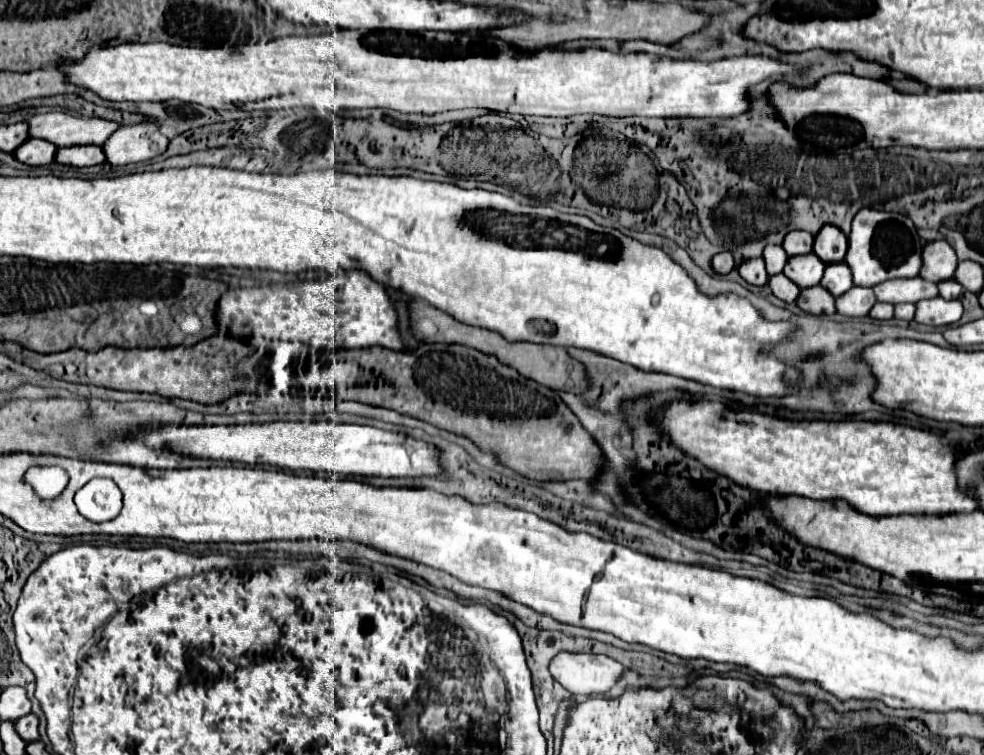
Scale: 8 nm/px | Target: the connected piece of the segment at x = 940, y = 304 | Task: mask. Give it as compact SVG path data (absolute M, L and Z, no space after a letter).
M933 297L933 299L925 299L917 303L915 321L933 325L933 327L943 327L943 325L957 323L961 315L963 315L963 305L959 299L947 301L941 297Z

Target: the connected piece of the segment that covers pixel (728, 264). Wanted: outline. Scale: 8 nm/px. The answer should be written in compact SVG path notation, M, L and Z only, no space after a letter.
M717 253L715 257L713 257L713 269L717 271L717 273L729 273L731 269L735 267L735 259L733 259L733 255L731 253Z

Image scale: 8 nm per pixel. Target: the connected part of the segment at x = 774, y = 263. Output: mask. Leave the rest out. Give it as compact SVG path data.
M769 245L763 251L763 259L767 263L767 273L777 275L777 273L783 273L783 267L785 267L789 255L783 251L781 245Z

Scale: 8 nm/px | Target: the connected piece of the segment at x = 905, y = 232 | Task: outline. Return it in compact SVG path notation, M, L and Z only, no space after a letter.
M865 207L853 219L845 263L851 267L855 285L875 287L877 283L895 277L917 277L921 271L921 251L923 243L917 227L907 215Z

